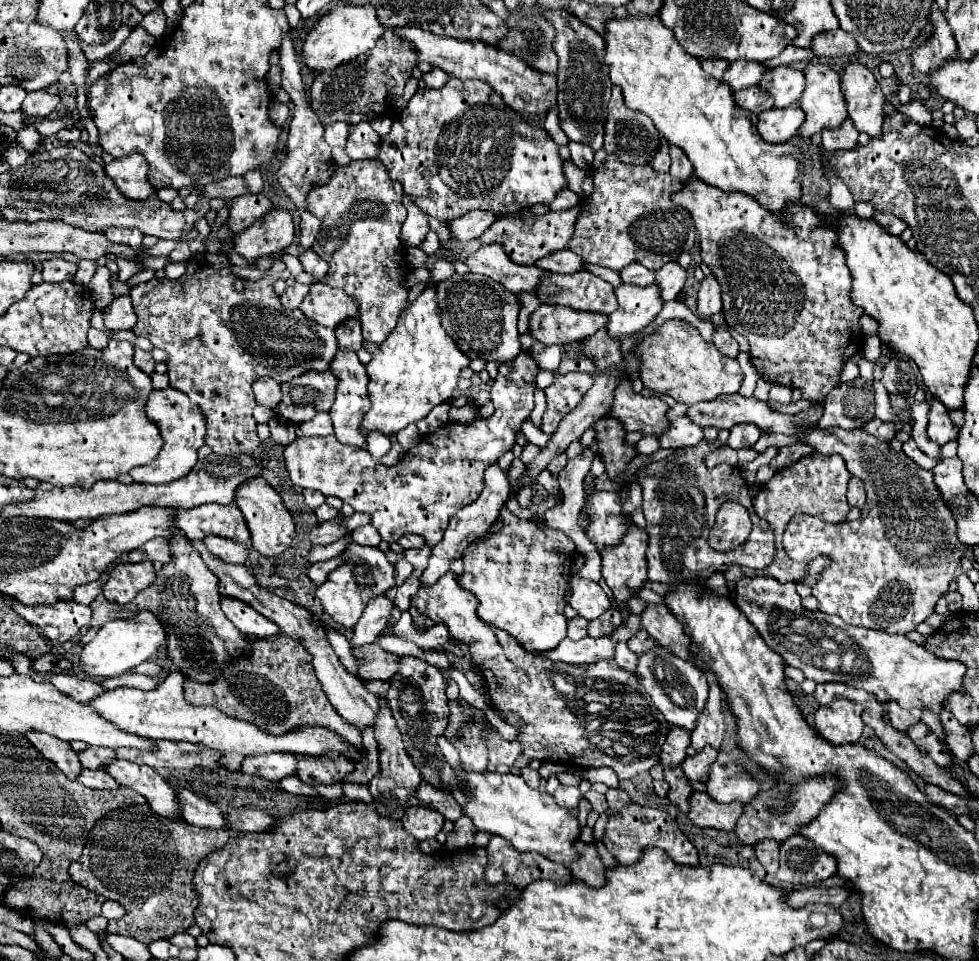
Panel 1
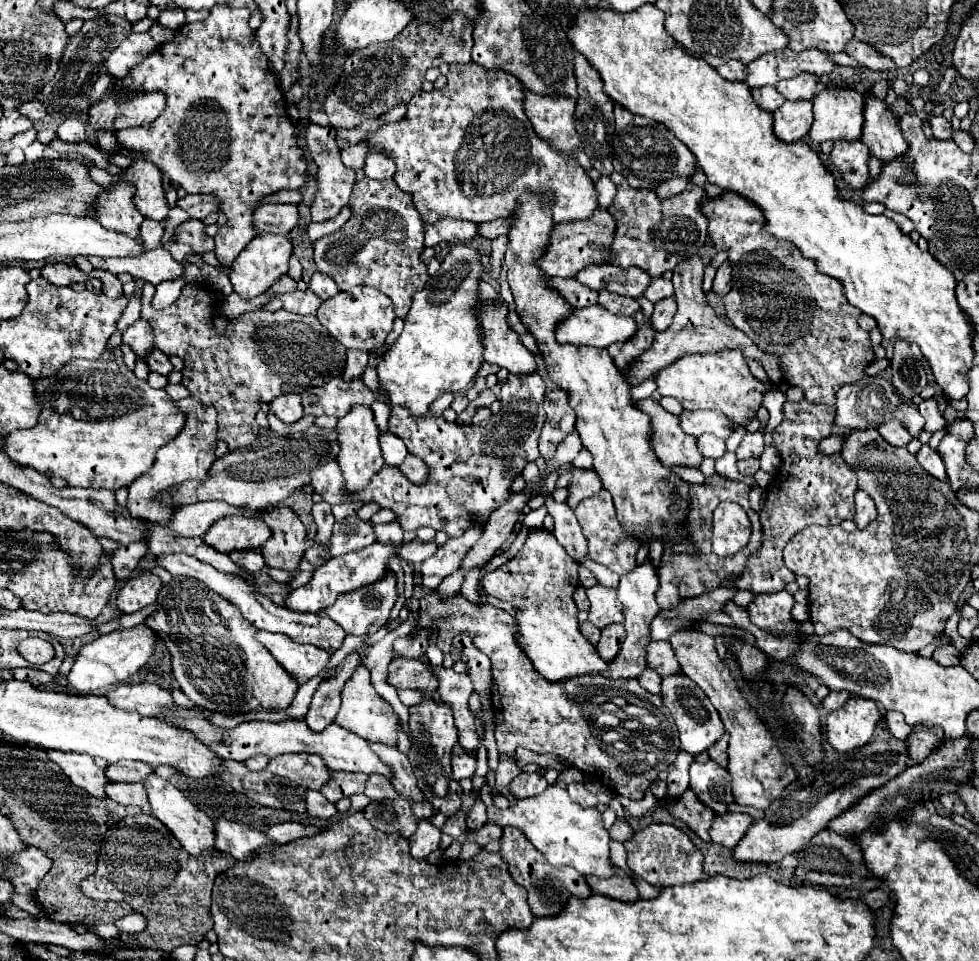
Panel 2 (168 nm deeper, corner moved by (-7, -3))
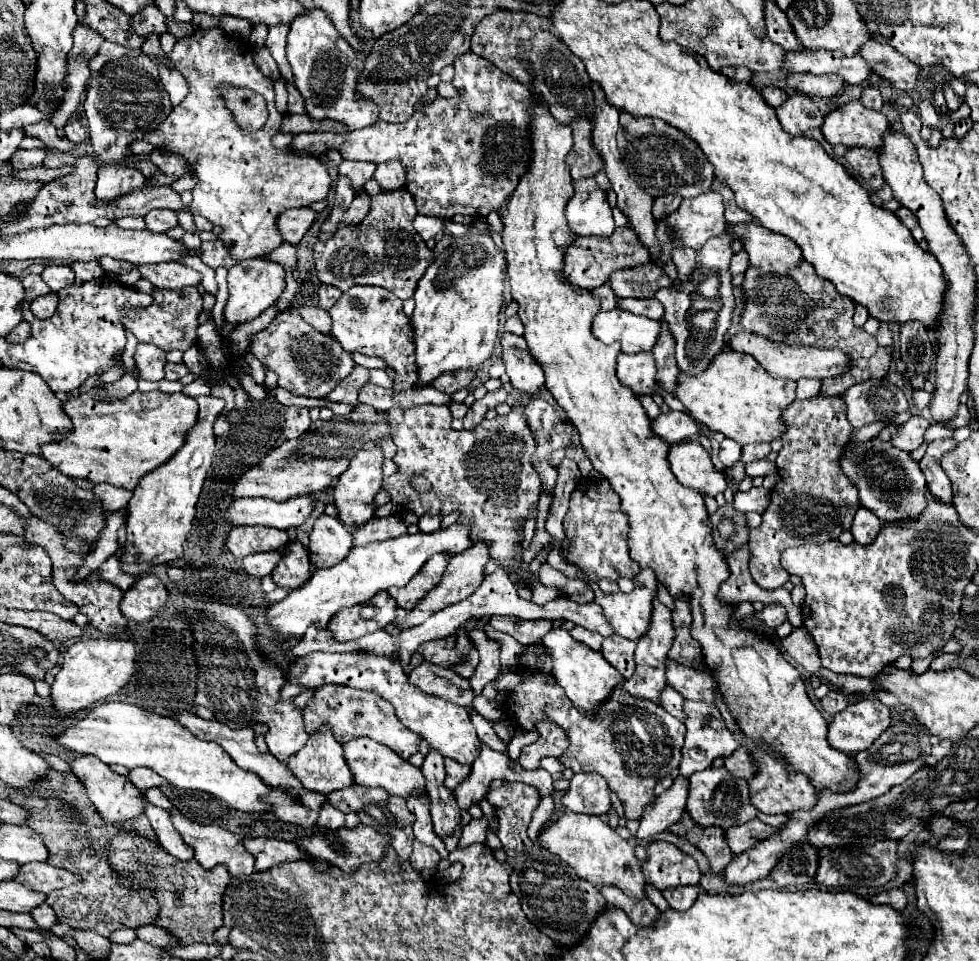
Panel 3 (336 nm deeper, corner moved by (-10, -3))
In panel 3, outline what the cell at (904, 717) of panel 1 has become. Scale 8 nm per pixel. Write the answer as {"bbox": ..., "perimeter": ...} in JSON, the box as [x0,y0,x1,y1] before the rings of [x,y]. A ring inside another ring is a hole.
{"bbox":[927,740,951,766],"perimeter":[[[941,740],[939,744],[935,744],[933,748],[931,748],[931,754],[927,756],[927,766],[935,766],[935,762],[939,762],[943,756],[947,756],[949,754],[949,750],[951,750],[951,742],[949,740]]]}

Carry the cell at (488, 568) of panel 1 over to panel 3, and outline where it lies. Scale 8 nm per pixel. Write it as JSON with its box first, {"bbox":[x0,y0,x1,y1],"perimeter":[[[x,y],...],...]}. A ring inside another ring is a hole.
{"bbox":[543,628,623,714],"perimeter":[[[551,628],[549,634],[543,636],[543,646],[551,652],[553,676],[557,678],[559,686],[565,690],[573,706],[585,714],[589,714],[599,702],[603,702],[619,682],[623,682],[621,674],[603,658],[601,652],[591,650],[589,646],[583,646],[581,642],[575,642],[569,630]]]}

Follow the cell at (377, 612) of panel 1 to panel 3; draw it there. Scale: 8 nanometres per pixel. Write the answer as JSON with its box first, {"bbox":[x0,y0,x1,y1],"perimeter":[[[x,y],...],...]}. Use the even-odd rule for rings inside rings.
{"bbox":[285,726,353,796],"perimeter":[[[321,726],[319,732],[313,734],[309,738],[309,742],[303,746],[303,750],[295,752],[285,764],[295,774],[295,778],[299,778],[299,782],[303,782],[303,786],[307,786],[307,790],[315,790],[325,796],[331,794],[333,790],[341,790],[341,788],[347,788],[353,784],[353,774],[347,768],[341,744],[335,740],[329,726]]]}

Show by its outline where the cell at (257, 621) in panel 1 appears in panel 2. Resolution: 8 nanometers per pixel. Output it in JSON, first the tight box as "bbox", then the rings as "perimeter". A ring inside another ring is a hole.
{"bbox":[256,630,330,684],"perimeter":[[[258,630],[256,638],[260,638],[260,642],[270,650],[278,664],[298,684],[304,684],[318,676],[330,660],[328,652],[316,646],[296,646],[296,642],[288,642],[284,634],[268,634],[266,630]]]}

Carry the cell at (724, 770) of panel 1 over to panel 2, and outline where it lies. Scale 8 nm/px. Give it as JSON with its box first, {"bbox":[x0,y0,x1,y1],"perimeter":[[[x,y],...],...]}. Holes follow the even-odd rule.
{"bbox":[670,630,796,810],"perimeter":[[[678,630],[670,638],[670,644],[682,666],[682,672],[706,692],[706,696],[718,710],[726,732],[730,734],[727,750],[728,760],[730,760],[728,772],[732,776],[732,790],[734,790],[736,802],[742,806],[754,806],[760,810],[768,810],[772,800],[780,798],[784,788],[790,782],[794,782],[796,778],[794,766],[784,760],[780,748],[772,740],[764,722],[758,718],[756,710],[748,706],[748,702],[744,700],[728,666],[718,658],[712,636],[702,634],[698,630]]]}

